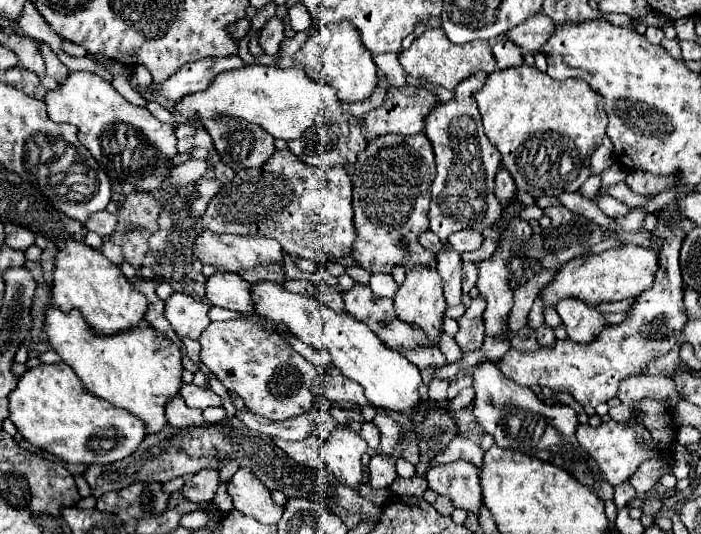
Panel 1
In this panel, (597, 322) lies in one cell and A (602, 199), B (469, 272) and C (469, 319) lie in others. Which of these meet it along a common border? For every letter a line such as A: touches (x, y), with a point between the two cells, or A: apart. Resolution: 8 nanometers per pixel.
A: apart
B: apart
C: apart

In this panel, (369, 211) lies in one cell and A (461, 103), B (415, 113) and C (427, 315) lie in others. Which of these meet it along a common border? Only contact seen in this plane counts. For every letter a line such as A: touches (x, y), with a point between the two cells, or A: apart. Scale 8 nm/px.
A: touches (433, 179)
B: touches (396, 133)
C: touches (421, 264)

